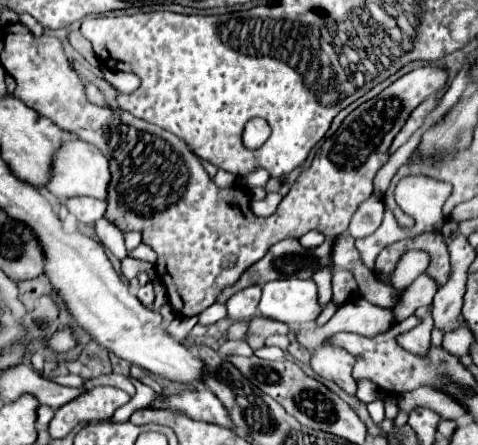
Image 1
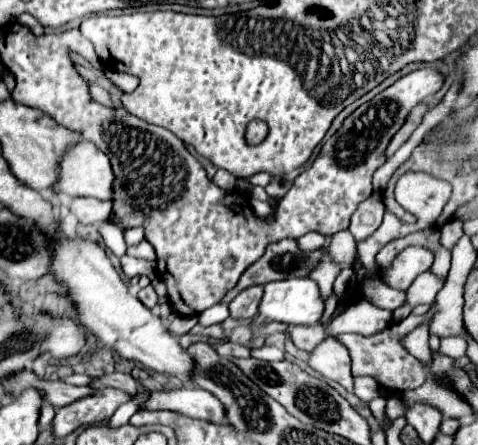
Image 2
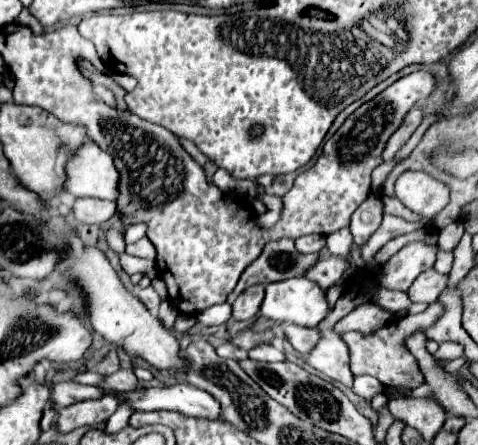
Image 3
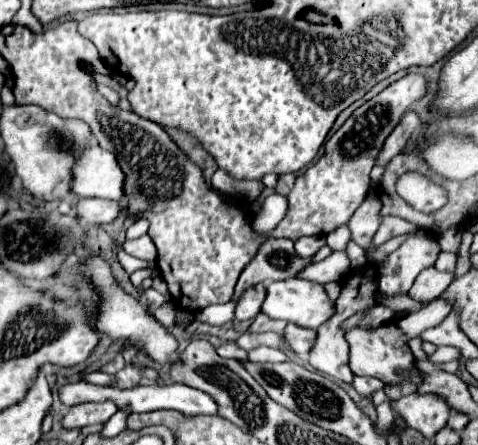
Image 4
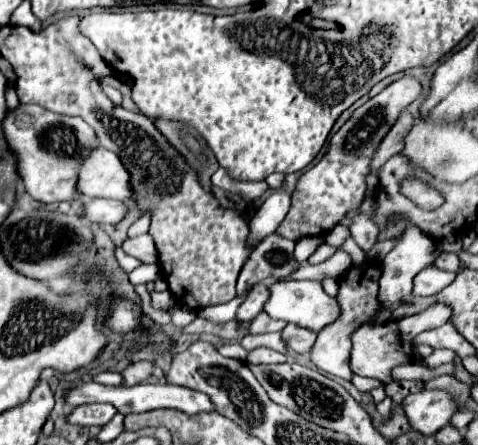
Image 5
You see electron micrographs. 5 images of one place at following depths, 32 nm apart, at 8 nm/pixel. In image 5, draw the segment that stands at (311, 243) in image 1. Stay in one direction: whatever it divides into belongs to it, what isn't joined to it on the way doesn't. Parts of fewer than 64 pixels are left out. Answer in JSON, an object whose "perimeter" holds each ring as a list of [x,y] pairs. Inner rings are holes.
{"perimeter":[[[310,236],[310,238],[300,238],[296,242],[296,250],[294,250],[294,256],[296,256],[296,262],[302,264],[308,260],[308,256],[324,242],[322,236]]]}

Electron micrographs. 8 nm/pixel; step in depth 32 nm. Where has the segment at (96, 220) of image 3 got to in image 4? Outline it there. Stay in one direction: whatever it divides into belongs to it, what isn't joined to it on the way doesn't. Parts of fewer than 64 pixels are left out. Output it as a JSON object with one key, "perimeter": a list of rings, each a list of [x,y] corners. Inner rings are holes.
{"perimeter":[[[84,198],[78,200],[78,218],[88,224],[110,224],[122,214],[120,202],[102,200],[102,198]]]}

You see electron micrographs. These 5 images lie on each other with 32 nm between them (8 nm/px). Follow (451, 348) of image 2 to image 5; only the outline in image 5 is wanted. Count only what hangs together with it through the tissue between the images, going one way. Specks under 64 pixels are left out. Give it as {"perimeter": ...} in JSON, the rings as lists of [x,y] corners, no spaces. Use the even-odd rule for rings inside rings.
{"perimeter":[[[440,348],[440,350],[434,350],[428,358],[424,358],[424,364],[426,364],[428,368],[436,368],[436,366],[440,366],[440,364],[448,364],[448,362],[452,362],[454,356],[456,356],[456,354],[454,354],[452,350]]]}

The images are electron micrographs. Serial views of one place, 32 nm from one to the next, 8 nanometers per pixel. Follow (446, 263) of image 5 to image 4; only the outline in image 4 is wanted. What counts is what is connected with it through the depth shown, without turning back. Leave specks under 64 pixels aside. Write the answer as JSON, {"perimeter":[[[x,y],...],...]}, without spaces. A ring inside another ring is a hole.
{"perimeter":[[[440,252],[438,254],[438,262],[436,262],[436,268],[438,270],[444,270],[444,272],[454,272],[456,268],[456,254],[448,254],[448,252]]]}

